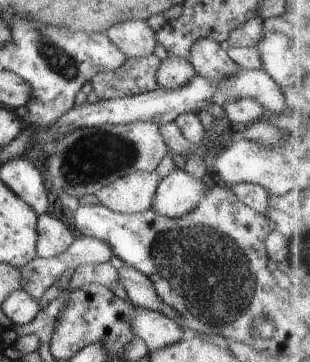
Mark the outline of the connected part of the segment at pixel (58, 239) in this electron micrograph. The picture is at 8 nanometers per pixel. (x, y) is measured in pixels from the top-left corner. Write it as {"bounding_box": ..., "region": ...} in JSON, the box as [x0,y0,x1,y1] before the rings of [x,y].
{"bounding_box":[36,213,73,259],"region":[[[47,213],[39,215],[36,256],[44,259],[59,258],[73,240],[71,230],[59,218]]]}

